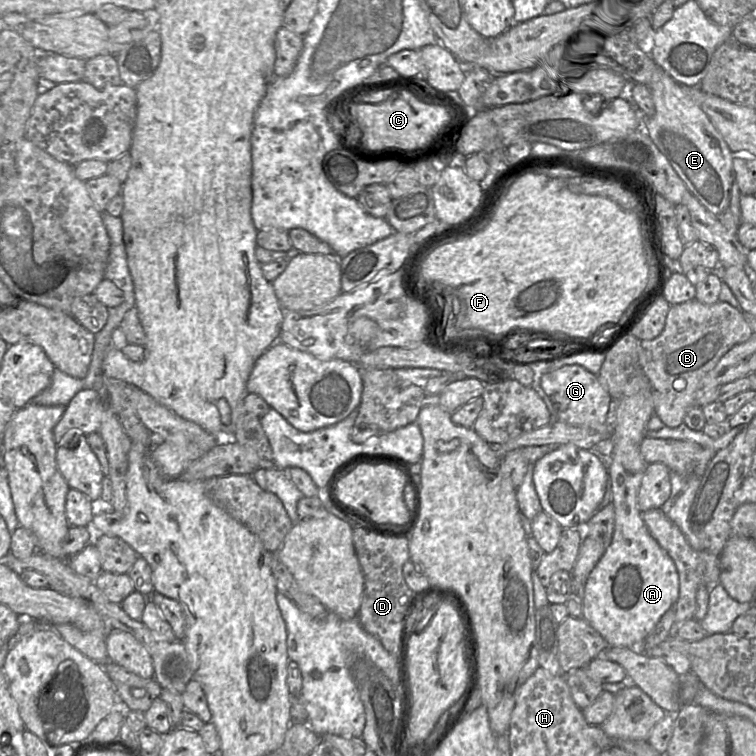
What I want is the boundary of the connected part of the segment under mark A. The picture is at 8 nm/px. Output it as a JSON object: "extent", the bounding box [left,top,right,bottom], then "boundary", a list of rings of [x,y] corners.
{"extent":[582,373,679,648],"boundary":[[[637,373],[631,376],[627,384],[624,387],[623,395],[620,399],[613,399],[616,401],[616,411],[614,417],[614,426],[611,440],[613,442],[613,451],[609,458],[608,474],[612,486],[612,503],[615,509],[615,527],[610,545],[606,548],[605,553],[600,558],[594,569],[589,574],[585,584],[584,584],[584,598],[583,598],[583,608],[582,608],[582,618],[586,620],[591,627],[593,627],[608,643],[610,647],[619,648],[636,648],[641,647],[644,640],[651,634],[651,632],[656,627],[657,623],[660,621],[661,617],[670,609],[672,609],[679,597],[679,576],[675,566],[674,561],[667,554],[667,552],[661,548],[658,542],[651,536],[647,526],[645,525],[641,512],[638,507],[638,492],[641,485],[643,475],[646,471],[648,463],[644,460],[640,446],[643,439],[647,436],[647,423],[654,413],[651,386],[648,378],[643,373]]]}

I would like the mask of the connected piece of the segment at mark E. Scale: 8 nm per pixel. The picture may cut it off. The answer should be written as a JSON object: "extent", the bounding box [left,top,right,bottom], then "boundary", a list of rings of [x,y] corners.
{"extent":[641,68,741,232],"boundary":[[[657,68],[649,85],[655,114],[641,118],[642,128],[667,159],[689,192],[730,232],[737,232],[741,221],[741,193],[734,178],[733,152],[706,114],[691,100],[674,79]]]}

